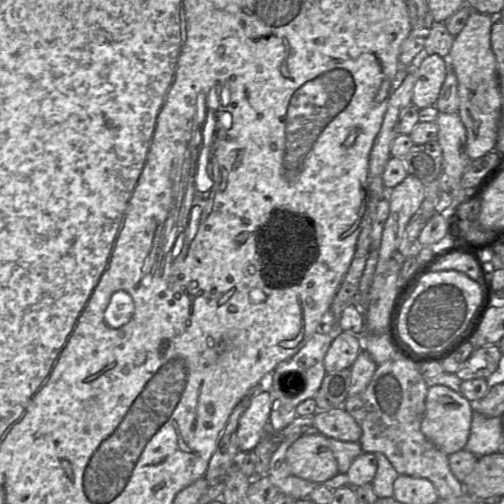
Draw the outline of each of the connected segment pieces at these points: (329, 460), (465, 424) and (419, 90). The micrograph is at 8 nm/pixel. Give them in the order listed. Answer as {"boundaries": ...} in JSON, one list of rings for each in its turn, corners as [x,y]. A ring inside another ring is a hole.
{"boundaries":[[[[320,433],[304,435],[295,441],[286,451],[285,462],[294,476],[318,484],[339,473],[328,438]]],[[[443,385],[428,387],[421,431],[443,453],[446,455],[453,454],[466,446],[470,435],[473,412],[474,404],[462,394]]],[[[437,54],[422,55],[413,66],[413,71],[412,105],[419,110],[435,106],[448,71],[447,59]]]]}

